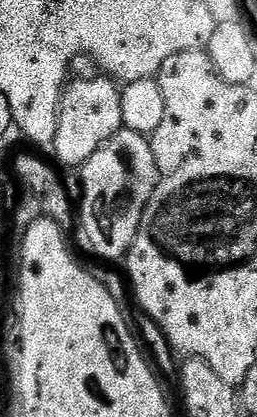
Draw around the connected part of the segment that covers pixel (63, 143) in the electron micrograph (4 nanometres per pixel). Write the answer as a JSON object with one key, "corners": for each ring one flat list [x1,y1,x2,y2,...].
{"corners":[[94,73,91,79,71,78,62,88,62,100,58,106,58,120,56,121,56,137,52,144,52,152,58,158,62,167,82,166,120,130,122,125,122,110,120,101,122,92,115,80,102,73]]}

